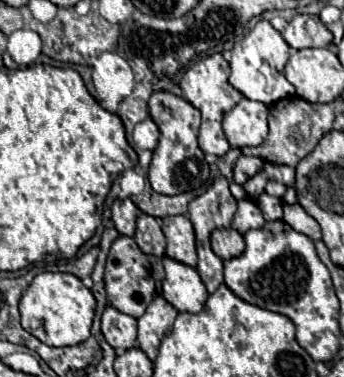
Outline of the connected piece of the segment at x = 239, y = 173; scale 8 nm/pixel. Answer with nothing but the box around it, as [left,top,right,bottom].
[233,155,265,185]

